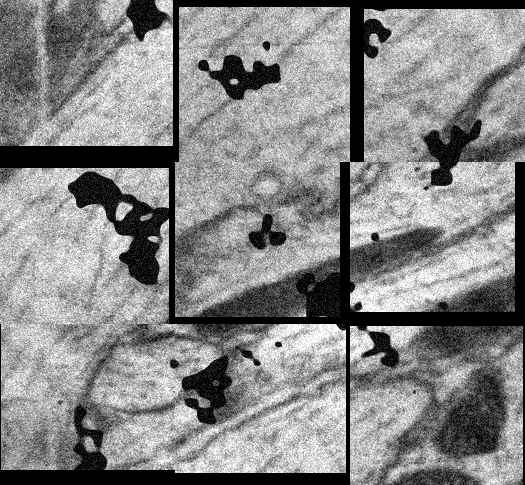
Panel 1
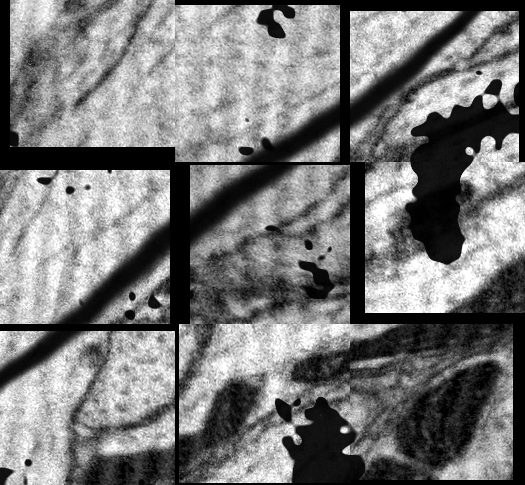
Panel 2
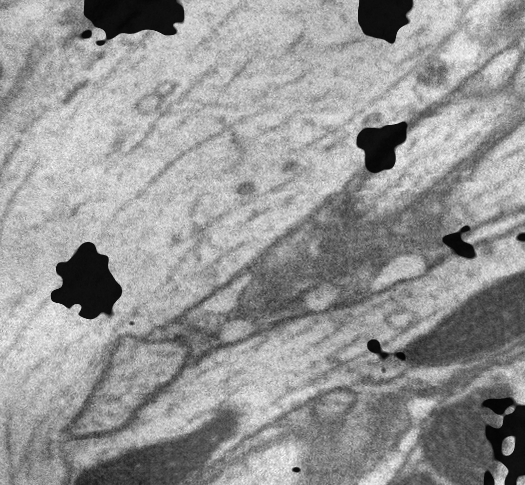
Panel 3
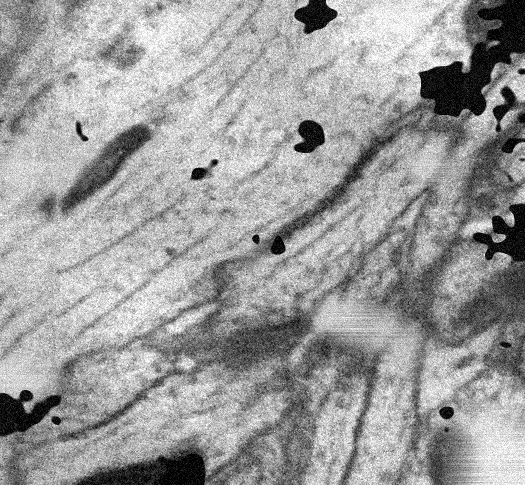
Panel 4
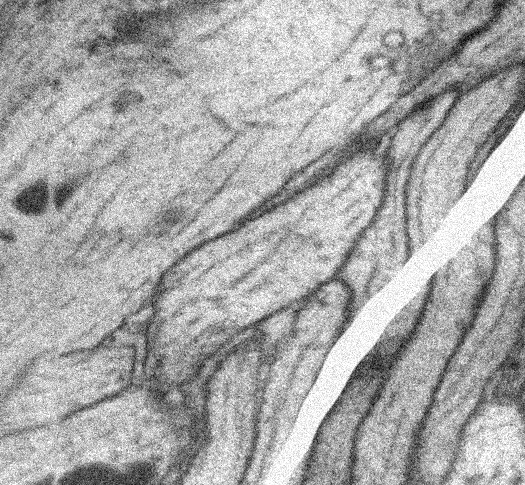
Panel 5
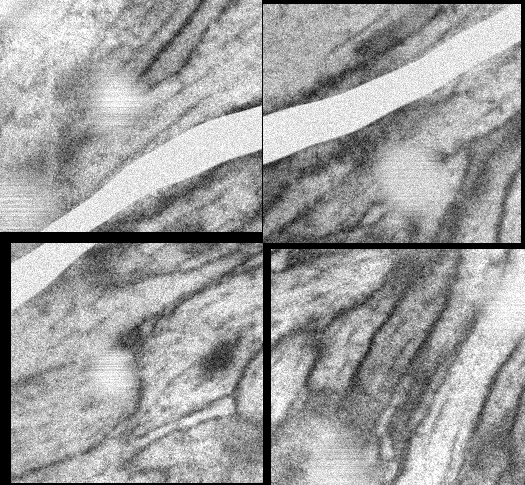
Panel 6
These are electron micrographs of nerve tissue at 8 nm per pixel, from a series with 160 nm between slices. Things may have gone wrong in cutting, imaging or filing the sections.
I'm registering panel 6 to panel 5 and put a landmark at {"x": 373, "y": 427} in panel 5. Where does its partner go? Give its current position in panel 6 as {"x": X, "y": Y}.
{"x": 376, "y": 442}

